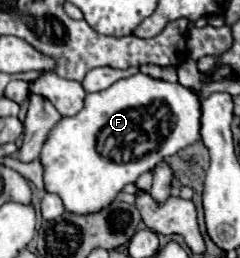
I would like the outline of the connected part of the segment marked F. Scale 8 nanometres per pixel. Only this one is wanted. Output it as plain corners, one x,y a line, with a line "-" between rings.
138,73
116,81
104,91
88,93
80,113
70,119
62,117
50,129
40,151
40,163
44,167
44,189
48,193
56,193
70,213
100,213
118,197
124,185
136,183
142,173
152,171
162,159
178,153
180,149
196,141
200,141
200,101
194,91
180,83
158,81
144,73

